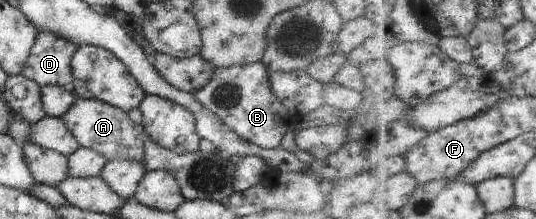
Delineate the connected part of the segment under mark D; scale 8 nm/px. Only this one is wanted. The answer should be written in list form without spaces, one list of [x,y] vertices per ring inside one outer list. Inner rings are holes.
[[[38,33],[21,75],[36,81],[39,87],[46,85],[72,89],[71,58],[76,47],[51,33]]]

